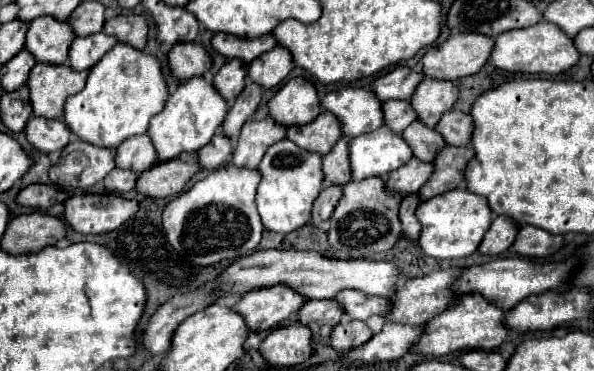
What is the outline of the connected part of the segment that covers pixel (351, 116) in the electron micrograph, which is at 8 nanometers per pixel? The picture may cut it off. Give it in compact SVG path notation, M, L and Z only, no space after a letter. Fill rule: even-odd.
M346 86L338 92L328 92L320 100L320 106L338 118L342 136L354 138L372 132L382 124L382 102L366 88Z

